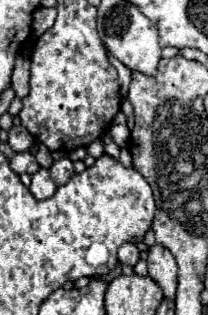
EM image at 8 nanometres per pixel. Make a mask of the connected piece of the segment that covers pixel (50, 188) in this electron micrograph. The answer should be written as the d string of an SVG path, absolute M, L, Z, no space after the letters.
M40 168L34 176L32 176L32 184L30 184L30 192L38 198L38 200L46 200L56 192L56 182L52 180L50 172L46 168Z

